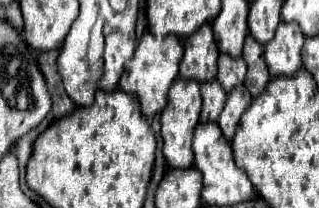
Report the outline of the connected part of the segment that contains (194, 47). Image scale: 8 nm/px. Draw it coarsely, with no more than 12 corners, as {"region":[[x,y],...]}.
{"region":[[204,23],[184,39],[180,77],[216,79],[218,47]]}

